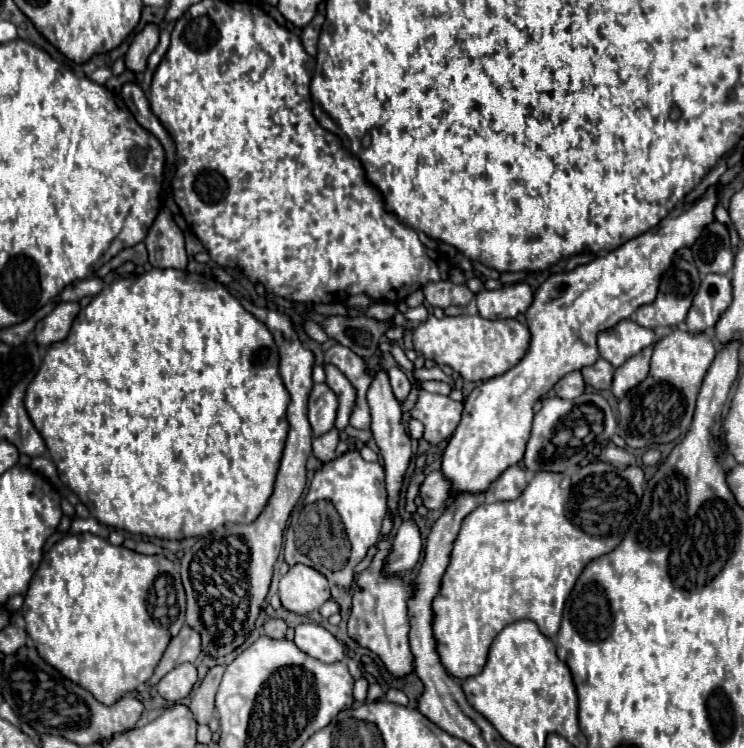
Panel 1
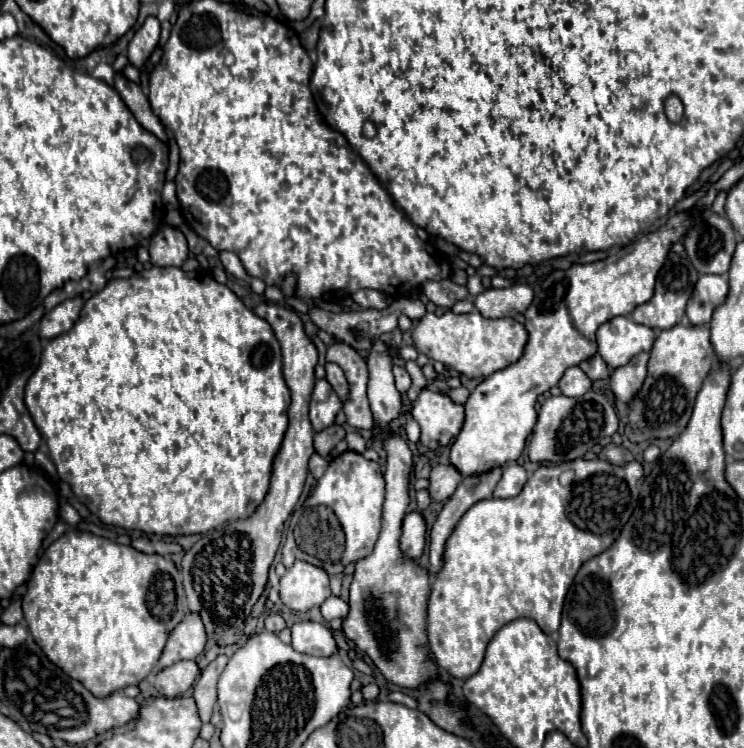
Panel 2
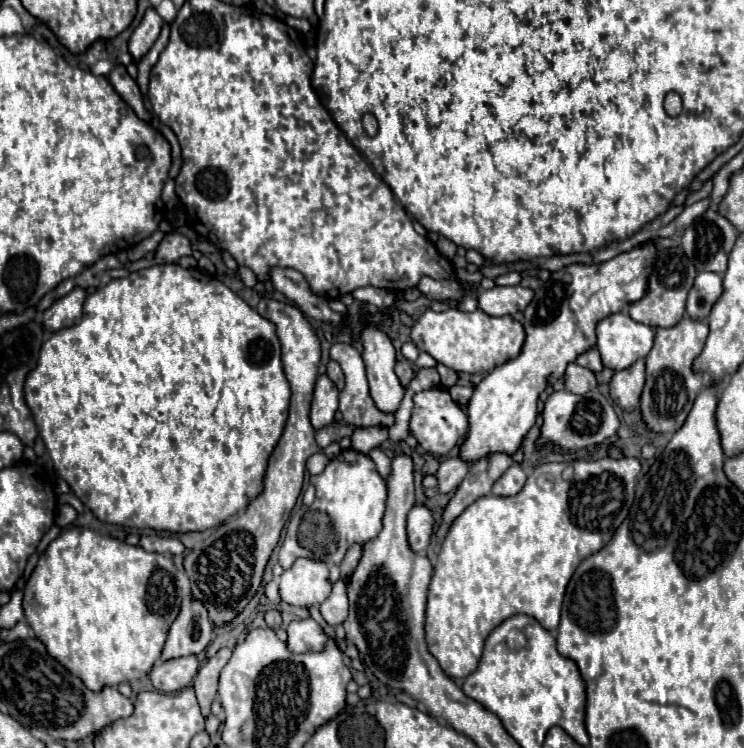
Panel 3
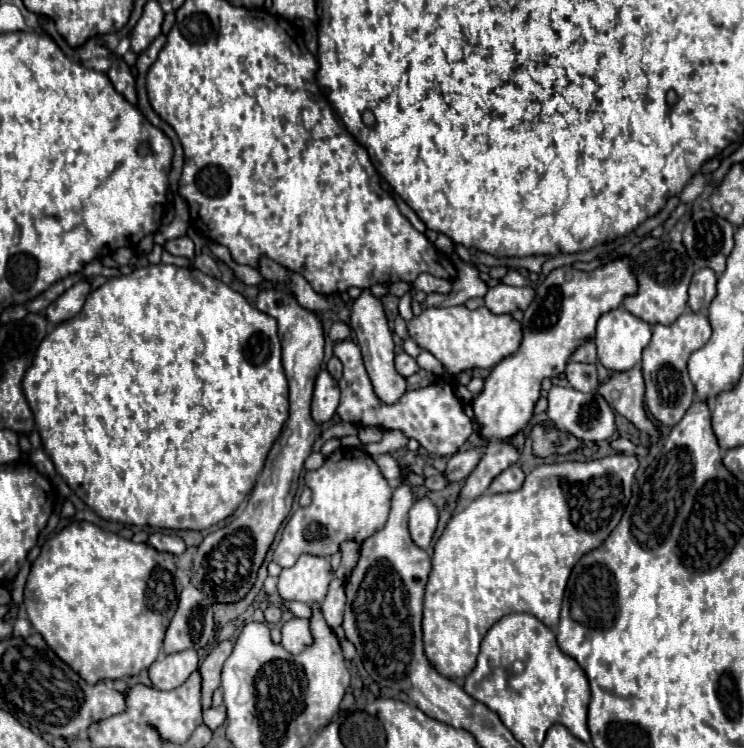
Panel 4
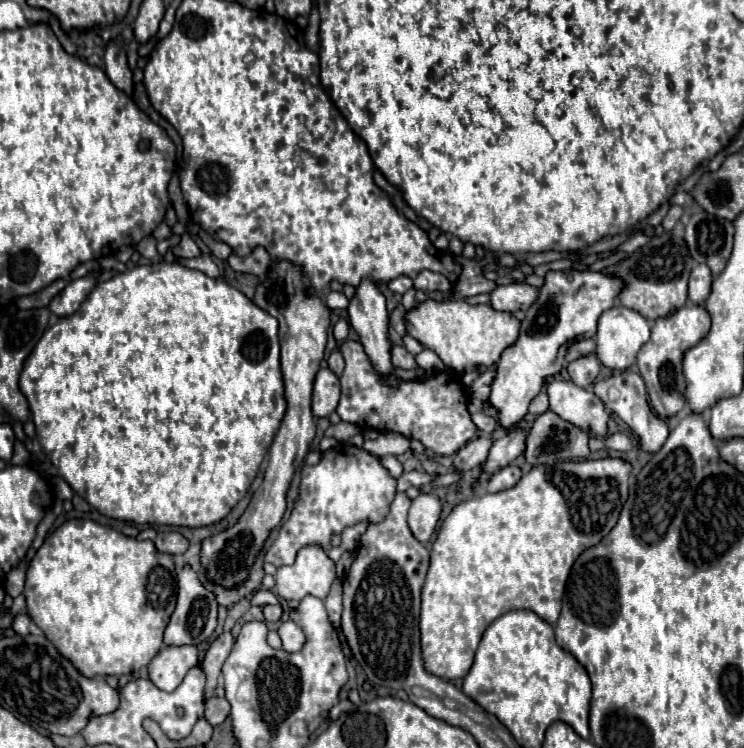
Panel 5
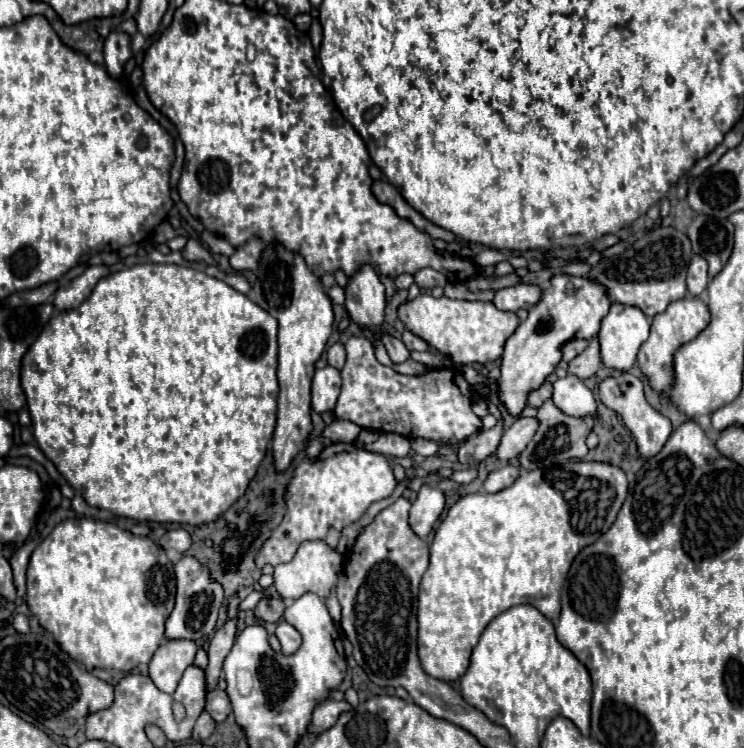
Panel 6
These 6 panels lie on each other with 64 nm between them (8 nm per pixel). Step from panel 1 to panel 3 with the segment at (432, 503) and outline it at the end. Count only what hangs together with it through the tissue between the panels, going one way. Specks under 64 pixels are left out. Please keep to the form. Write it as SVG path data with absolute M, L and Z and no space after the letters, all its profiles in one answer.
M454 456L454 458L448 458L440 464L440 470L436 472L436 478L438 478L438 492L446 494L446 492L452 492L460 486L460 482L464 480L464 476L468 474L468 468L470 464L466 460L462 460L460 456Z

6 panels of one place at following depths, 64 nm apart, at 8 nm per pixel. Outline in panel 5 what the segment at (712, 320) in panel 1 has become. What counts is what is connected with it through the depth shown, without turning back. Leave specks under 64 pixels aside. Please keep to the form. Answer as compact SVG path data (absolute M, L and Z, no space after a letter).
M706 264L694 266L690 272L690 280L688 280L688 298L694 304L704 304L704 300L710 294L710 288L712 288L710 268Z

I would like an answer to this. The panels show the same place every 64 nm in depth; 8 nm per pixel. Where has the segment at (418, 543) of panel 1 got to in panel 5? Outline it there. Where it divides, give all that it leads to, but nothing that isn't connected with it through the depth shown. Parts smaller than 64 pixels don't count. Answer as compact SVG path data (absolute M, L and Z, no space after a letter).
M420 492L420 496L416 500L412 500L412 508L408 514L408 526L410 526L412 534L416 536L416 540L420 540L422 544L426 544L430 540L430 536L440 520L440 512L442 512L442 504L436 494Z

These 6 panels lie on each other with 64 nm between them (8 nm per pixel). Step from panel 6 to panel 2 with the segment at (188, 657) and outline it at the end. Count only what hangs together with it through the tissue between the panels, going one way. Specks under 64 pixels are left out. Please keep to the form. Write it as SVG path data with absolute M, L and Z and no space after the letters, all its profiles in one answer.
M180 660L180 662L156 672L154 688L158 690L160 696L166 696L166 698L182 696L196 682L198 674L200 674L200 670L194 660Z

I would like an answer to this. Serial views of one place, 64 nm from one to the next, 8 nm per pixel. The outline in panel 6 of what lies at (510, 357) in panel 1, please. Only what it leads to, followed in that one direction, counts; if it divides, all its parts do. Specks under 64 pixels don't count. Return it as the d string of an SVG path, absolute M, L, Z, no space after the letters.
M418 294L414 300L406 300L398 308L398 318L416 336L424 338L432 348L448 354L456 364L486 364L498 360L504 352L504 342L514 334L520 320L514 312L502 312L492 302L484 300L454 300L434 298L432 294Z

